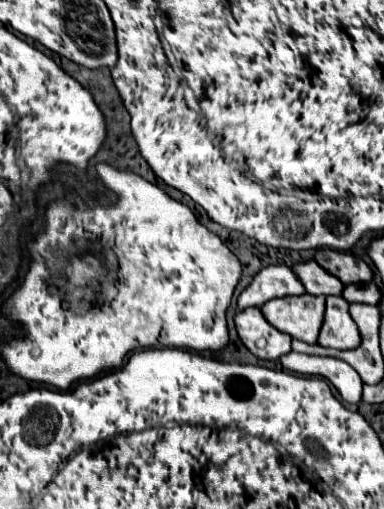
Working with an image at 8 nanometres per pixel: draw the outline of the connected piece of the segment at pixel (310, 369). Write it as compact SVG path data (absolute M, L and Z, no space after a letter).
M289 352L281 356L281 364L285 370L301 374L301 376L321 376L329 380L341 394L341 398L349 404L361 402L363 382L361 376L349 368L347 362L329 356L307 356L299 352Z

